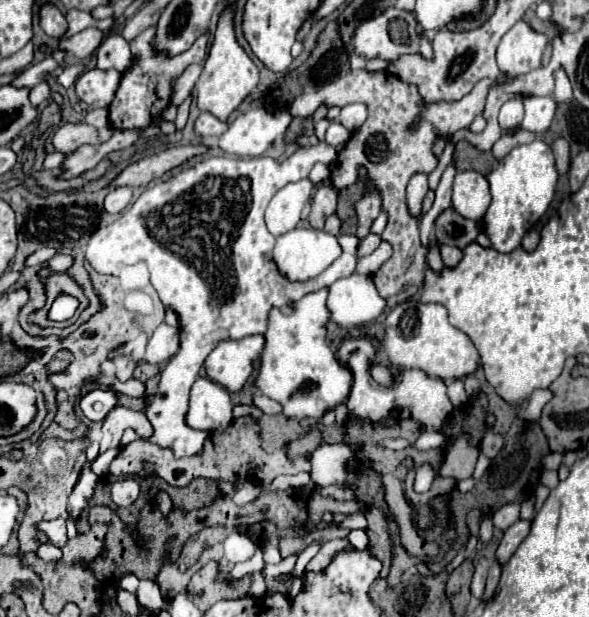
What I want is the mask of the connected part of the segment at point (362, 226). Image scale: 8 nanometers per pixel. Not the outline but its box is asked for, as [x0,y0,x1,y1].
[355,191,381,239]

